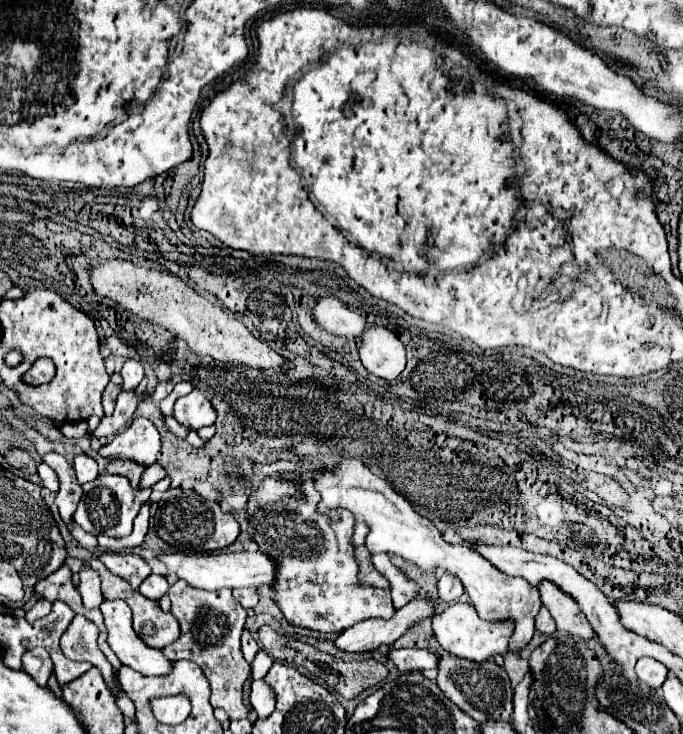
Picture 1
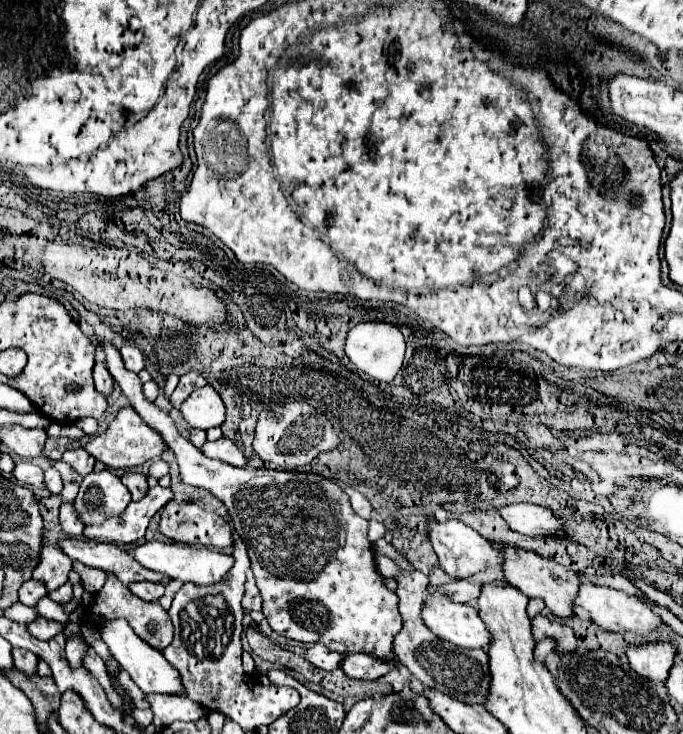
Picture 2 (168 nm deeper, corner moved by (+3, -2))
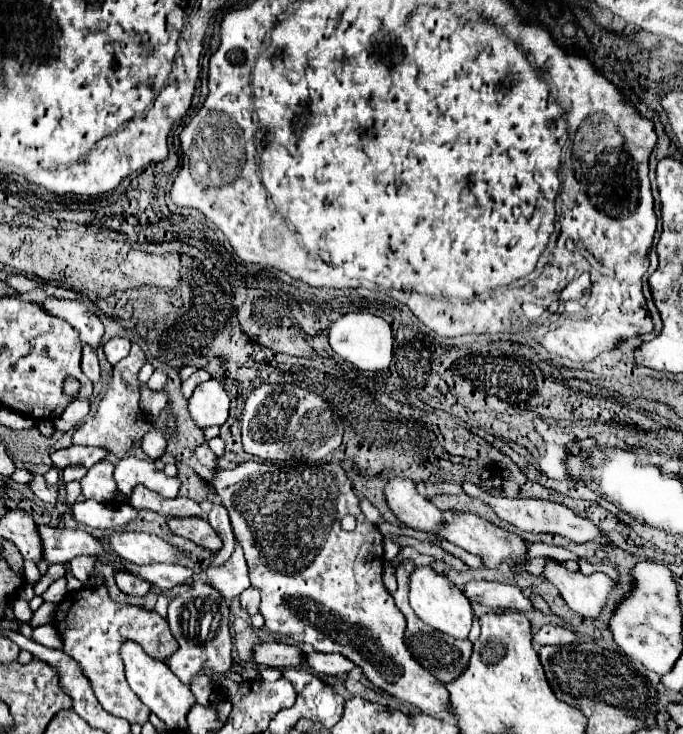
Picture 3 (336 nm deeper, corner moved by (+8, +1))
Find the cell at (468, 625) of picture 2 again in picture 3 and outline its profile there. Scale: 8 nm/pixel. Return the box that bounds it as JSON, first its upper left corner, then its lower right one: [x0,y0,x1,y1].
[410,565,472,639]

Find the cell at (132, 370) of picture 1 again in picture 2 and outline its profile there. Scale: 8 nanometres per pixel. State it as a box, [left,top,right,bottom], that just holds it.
[121,346,145,372]

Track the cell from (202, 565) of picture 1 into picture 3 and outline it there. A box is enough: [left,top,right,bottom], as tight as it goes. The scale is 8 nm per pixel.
[108,531,180,565]

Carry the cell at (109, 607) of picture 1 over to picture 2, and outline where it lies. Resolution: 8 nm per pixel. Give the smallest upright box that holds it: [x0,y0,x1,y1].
[97,618,183,694]

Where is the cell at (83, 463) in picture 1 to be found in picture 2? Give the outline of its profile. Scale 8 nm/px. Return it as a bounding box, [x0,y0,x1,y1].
[61,448,95,476]

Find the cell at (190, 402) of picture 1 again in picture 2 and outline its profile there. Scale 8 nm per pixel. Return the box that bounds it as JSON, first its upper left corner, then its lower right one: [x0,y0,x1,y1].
[181,386,225,430]

